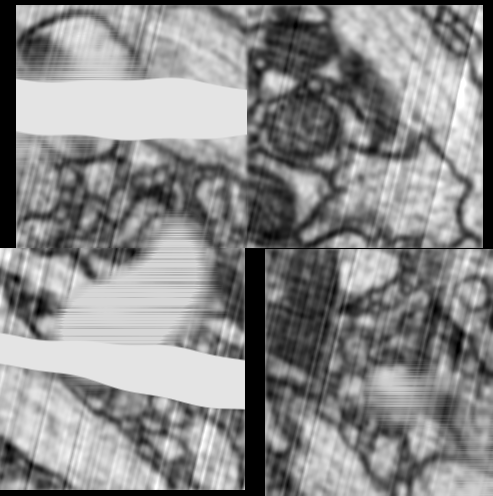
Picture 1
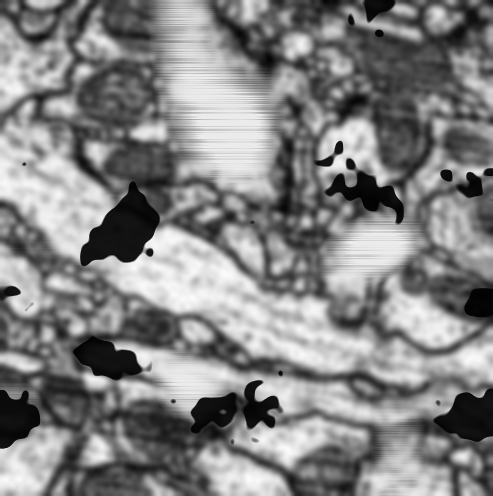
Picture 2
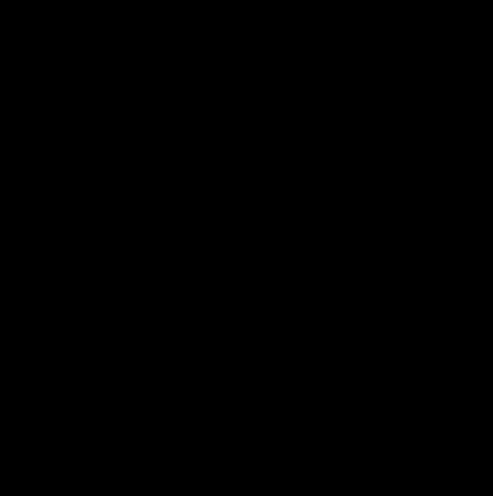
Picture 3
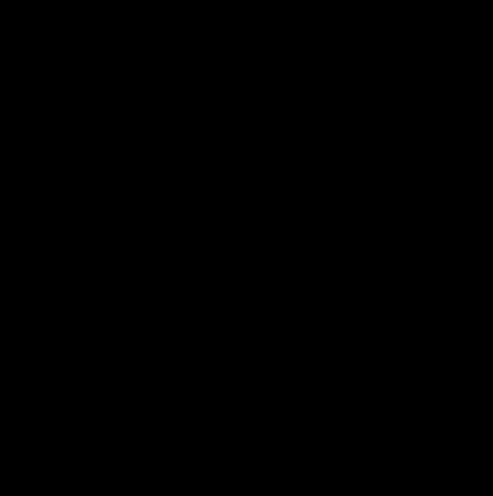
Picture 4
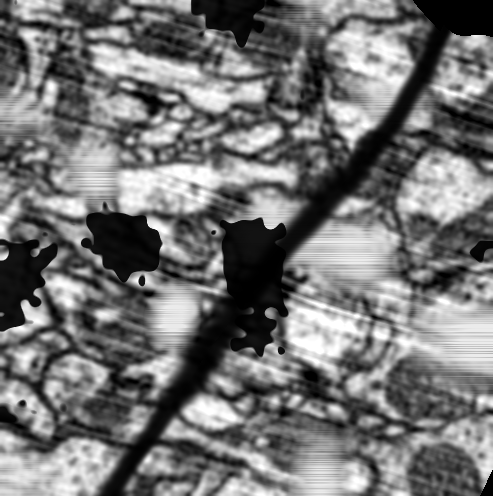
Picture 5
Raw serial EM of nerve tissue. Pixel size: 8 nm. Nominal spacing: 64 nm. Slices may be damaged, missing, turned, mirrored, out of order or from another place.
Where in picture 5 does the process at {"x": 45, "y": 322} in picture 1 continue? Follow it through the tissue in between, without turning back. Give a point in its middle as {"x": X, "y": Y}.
{"x": 245, "y": 139}

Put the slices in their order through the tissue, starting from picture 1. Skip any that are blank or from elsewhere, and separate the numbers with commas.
1, 2, 5

